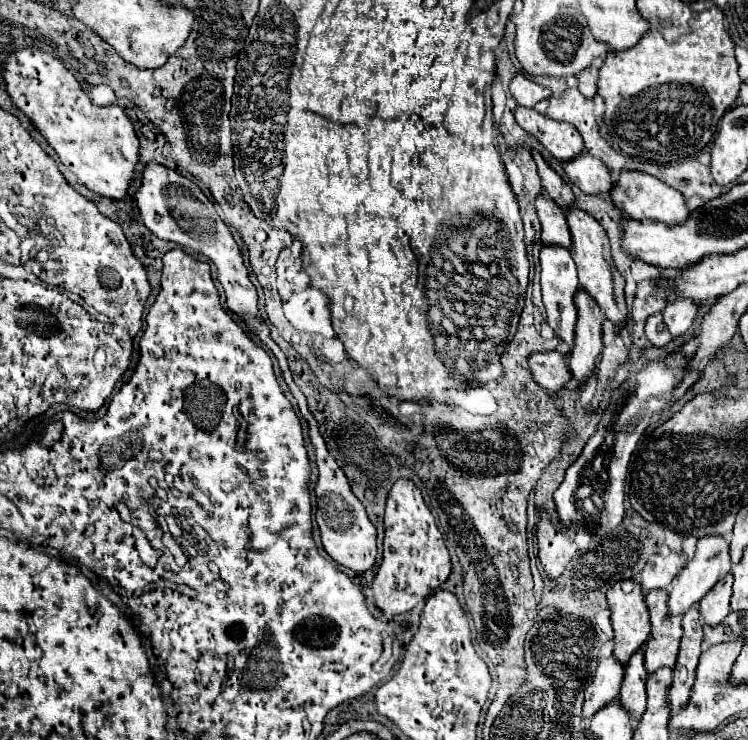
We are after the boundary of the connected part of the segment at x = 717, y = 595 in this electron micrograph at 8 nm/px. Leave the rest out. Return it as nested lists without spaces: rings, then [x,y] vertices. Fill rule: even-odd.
[[[726,574],[718,582],[718,586],[714,586],[710,594],[706,594],[706,598],[702,598],[702,602],[698,604],[698,610],[708,626],[712,628],[718,626],[730,614],[730,596],[732,596],[732,574]]]

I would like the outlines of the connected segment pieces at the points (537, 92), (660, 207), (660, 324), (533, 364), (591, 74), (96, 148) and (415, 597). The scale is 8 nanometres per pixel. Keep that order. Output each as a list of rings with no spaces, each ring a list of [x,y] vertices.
[[[518,72],[512,82],[510,82],[510,94],[516,98],[516,102],[520,106],[526,106],[526,108],[534,108],[536,102],[544,100],[550,96],[550,90],[532,82],[528,76],[524,76],[522,72]]]
[[[622,170],[620,180],[614,182],[614,190],[610,190],[608,198],[618,210],[622,210],[628,218],[634,218],[634,220],[648,218],[648,220],[658,220],[664,224],[680,224],[688,218],[688,212],[690,212],[678,190],[674,190],[672,186],[660,182],[658,178],[638,172],[638,170],[634,170],[634,172]]]
[[[652,314],[646,320],[646,336],[654,346],[666,346],[672,340],[672,336],[666,330],[666,324],[662,320],[662,314]]]
[[[556,350],[530,354],[528,366],[530,366],[530,374],[532,374],[534,382],[538,386],[546,388],[548,392],[562,390],[564,382],[568,382],[572,378],[570,368],[566,366],[566,356]]]
[[[590,66],[582,74],[578,74],[578,88],[590,100],[598,94],[598,68],[596,66]]]
[[[24,48],[14,52],[4,66],[4,80],[8,94],[14,104],[32,120],[32,124],[40,130],[40,134],[48,140],[48,144],[60,156],[60,162],[78,176],[78,180],[98,196],[106,196],[110,200],[124,200],[128,196],[128,188],[134,182],[136,164],[140,156],[140,140],[132,128],[132,122],[122,112],[120,106],[96,106],[90,102],[88,94],[82,90],[78,80],[64,68],[64,64],[48,52],[36,48]]]
[[[408,478],[396,480],[388,494],[384,528],[384,558],[370,588],[370,602],[384,614],[402,614],[412,610],[420,600],[428,598],[446,582],[452,570],[450,552],[420,490]]]

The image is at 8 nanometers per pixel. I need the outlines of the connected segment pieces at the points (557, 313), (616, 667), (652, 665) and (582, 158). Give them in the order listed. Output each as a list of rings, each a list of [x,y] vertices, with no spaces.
[[[542,246],[540,252],[540,268],[542,268],[542,300],[546,306],[546,322],[552,326],[554,334],[566,342],[570,348],[574,348],[574,330],[576,330],[576,320],[578,320],[578,308],[576,308],[576,294],[580,290],[578,284],[578,274],[574,260],[570,252],[562,246]]]
[[[610,656],[598,662],[598,670],[584,692],[584,706],[582,706],[584,720],[590,720],[598,710],[602,710],[602,706],[618,700],[622,678],[624,668],[616,658]]]
[[[652,590],[646,594],[646,606],[650,612],[652,632],[644,648],[644,662],[648,674],[658,668],[674,668],[678,656],[678,644],[682,638],[680,616],[668,614],[668,594],[664,590]]]
[[[586,150],[578,154],[574,162],[564,162],[562,168],[568,180],[584,194],[606,194],[612,188],[608,168],[598,158],[592,158]]]

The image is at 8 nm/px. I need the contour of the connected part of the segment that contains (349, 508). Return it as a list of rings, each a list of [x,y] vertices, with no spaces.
[[[258,314],[258,318],[252,318],[246,326],[252,328],[252,330],[256,332],[256,336],[258,336],[258,338],[274,352],[274,356],[278,358],[282,376],[284,376],[284,380],[286,380],[290,392],[292,392],[294,398],[298,400],[298,406],[300,406],[302,416],[308,420],[310,438],[312,438],[312,444],[314,444],[314,448],[316,448],[316,466],[318,466],[316,496],[318,496],[318,510],[320,510],[320,512],[326,512],[326,510],[328,510],[328,514],[318,514],[318,516],[316,516],[316,522],[318,522],[318,526],[320,526],[322,546],[324,546],[324,550],[328,552],[328,556],[330,556],[336,564],[344,566],[344,568],[350,568],[350,570],[354,570],[354,572],[364,574],[364,572],[368,572],[368,570],[376,564],[376,528],[374,528],[374,524],[370,522],[370,518],[368,518],[366,508],[362,506],[362,502],[358,502],[358,498],[352,494],[346,474],[344,474],[342,468],[336,464],[336,460],[330,456],[330,452],[328,452],[328,448],[326,448],[326,442],[324,442],[324,438],[322,438],[322,434],[320,434],[320,430],[318,430],[318,422],[314,420],[312,412],[308,410],[308,404],[306,404],[306,398],[304,398],[302,390],[300,390],[300,388],[294,384],[294,380],[292,380],[292,372],[290,372],[290,368],[288,368],[288,360],[286,360],[284,352],[282,352],[282,350],[276,346],[276,342],[270,338],[268,326],[266,326],[264,320],[260,318],[260,314]]]

